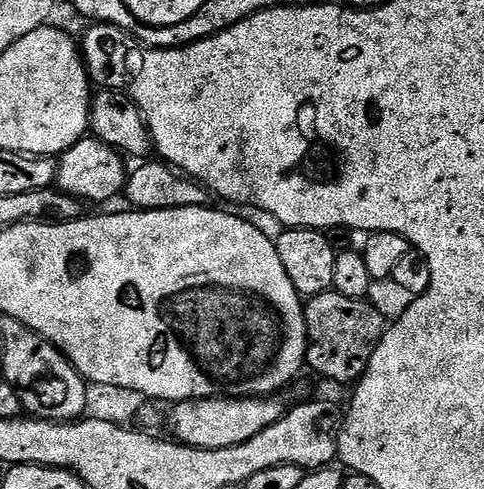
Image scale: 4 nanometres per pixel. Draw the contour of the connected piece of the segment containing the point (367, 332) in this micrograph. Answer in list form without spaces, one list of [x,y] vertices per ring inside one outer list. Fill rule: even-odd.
[[[335,291],[314,295],[304,301],[309,344],[306,365],[309,370],[313,369],[318,376],[340,385],[351,386],[363,377],[386,328],[383,315],[370,302],[368,299],[350,299]]]

